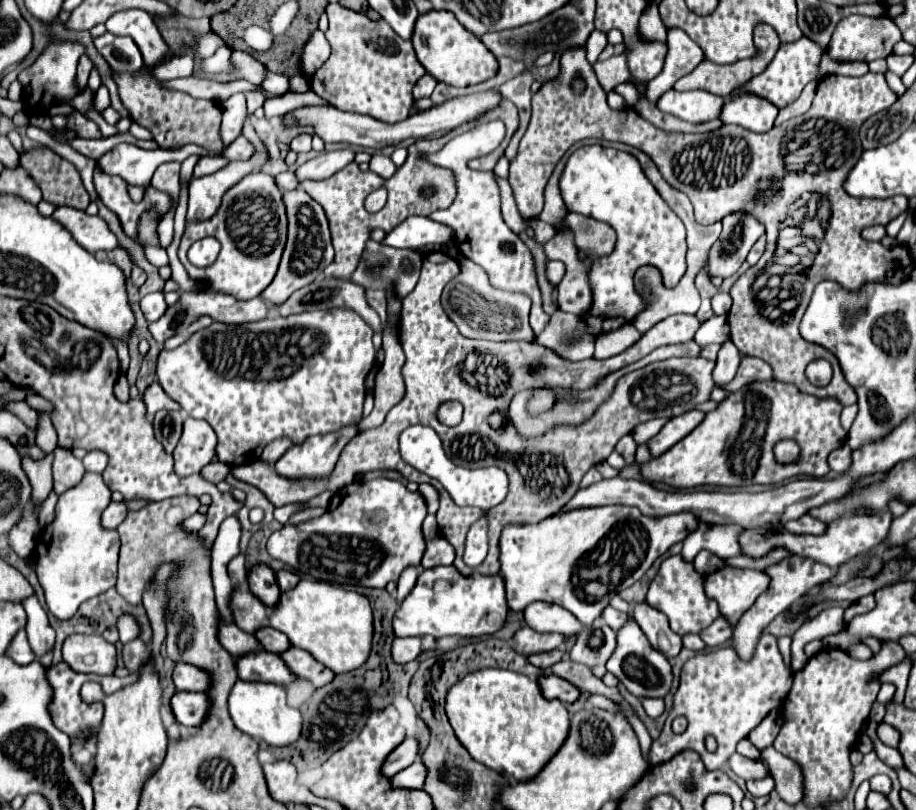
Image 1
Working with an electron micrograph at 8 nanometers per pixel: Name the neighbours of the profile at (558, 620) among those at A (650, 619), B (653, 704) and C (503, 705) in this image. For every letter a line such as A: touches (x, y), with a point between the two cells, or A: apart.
A: apart
B: apart
C: apart

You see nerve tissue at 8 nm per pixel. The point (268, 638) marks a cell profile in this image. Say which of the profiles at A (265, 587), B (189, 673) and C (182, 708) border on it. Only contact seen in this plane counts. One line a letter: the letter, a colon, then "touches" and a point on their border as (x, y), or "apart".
A: apart
B: apart
C: apart

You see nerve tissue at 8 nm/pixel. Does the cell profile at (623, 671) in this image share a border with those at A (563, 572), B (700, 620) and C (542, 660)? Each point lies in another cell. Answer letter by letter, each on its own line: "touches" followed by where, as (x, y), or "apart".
A: apart
B: apart
C: apart

